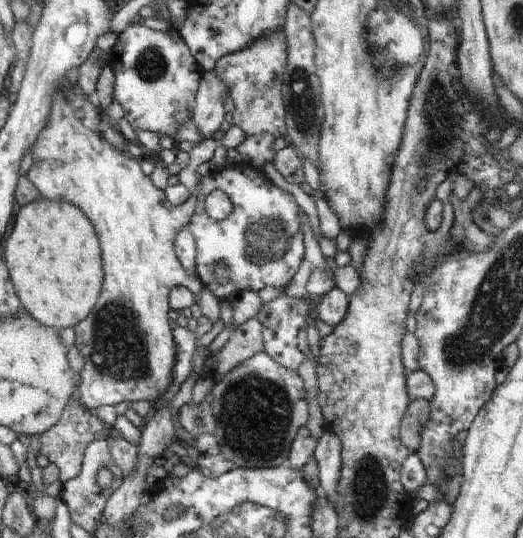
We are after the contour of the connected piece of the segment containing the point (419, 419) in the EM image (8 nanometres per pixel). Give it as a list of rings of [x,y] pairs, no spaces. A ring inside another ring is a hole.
[[[411,399],[401,419],[400,441],[412,452],[421,448],[421,431],[429,422],[430,402],[425,399]]]

